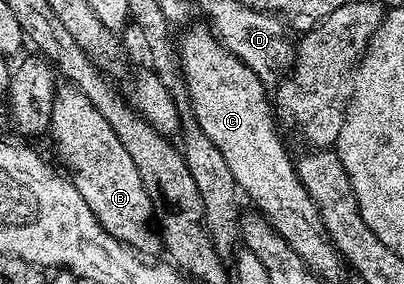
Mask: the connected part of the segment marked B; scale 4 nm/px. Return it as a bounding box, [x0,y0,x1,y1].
[48,82,163,257]

